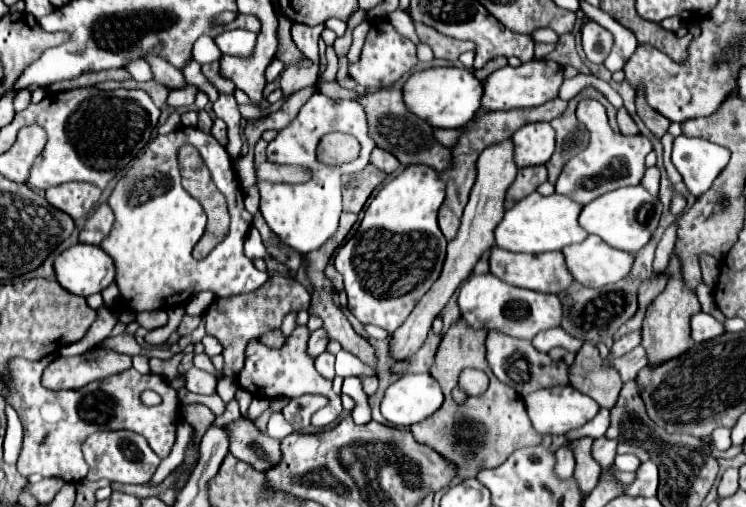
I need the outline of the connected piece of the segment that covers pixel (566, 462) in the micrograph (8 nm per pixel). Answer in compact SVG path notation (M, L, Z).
M570 448L564 450L556 450L556 464L554 464L554 474L560 480L568 480L574 472L574 458Z

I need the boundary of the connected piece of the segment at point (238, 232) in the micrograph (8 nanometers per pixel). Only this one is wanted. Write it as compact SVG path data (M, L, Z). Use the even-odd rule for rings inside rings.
M178 128L166 136L156 136L118 180L108 204L114 210L116 220L108 238L100 242L100 248L114 260L114 282L120 288L123 308L146 312L180 306L202 290L210 290L216 296L232 296L256 290L268 278L266 272L260 272L252 260L244 256L244 238L252 226L252 216L244 208L244 194L240 180L232 170L230 156L212 134L206 134L200 128ZM182 144L194 144L200 150L212 172L214 184L226 196L232 218L230 234L206 256L206 260L194 260L192 256L194 244L204 234L206 214L180 186L176 152Z

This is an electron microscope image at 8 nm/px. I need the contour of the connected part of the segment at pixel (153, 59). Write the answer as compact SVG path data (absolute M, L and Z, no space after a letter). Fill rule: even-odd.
M148 52L148 56L144 56L144 60L150 64L156 82L168 86L170 90L180 88L180 86L186 84L184 78L182 78L182 72L178 68L174 68L172 64L168 64L166 60L160 60L158 52Z

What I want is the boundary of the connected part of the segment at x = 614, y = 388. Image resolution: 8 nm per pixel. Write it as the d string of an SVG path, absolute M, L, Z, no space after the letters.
M592 342L584 344L576 354L574 364L570 366L570 384L606 408L616 404L622 388L618 370L604 366L604 360Z

